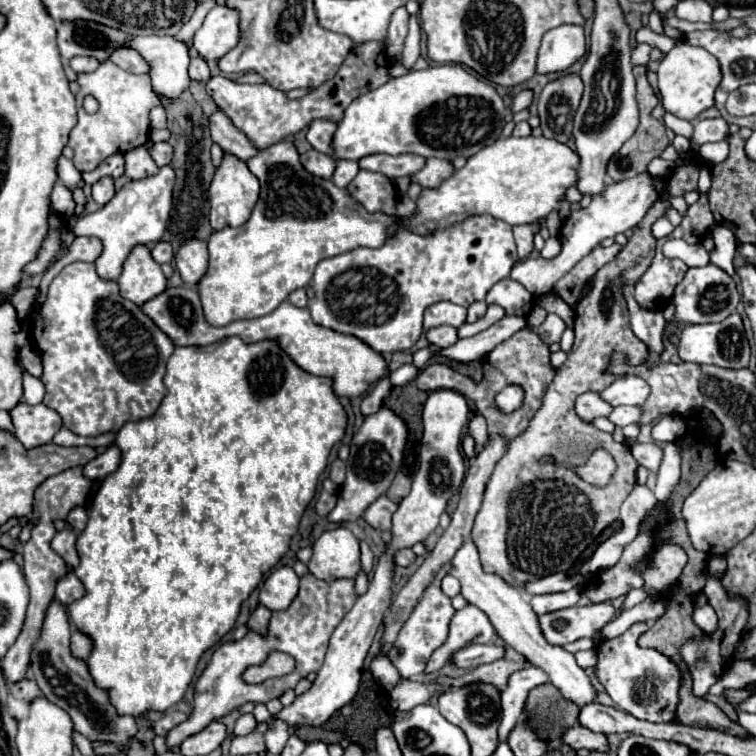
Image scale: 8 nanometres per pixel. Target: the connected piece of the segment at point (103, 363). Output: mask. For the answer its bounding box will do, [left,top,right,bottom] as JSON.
[31,263,173,437]

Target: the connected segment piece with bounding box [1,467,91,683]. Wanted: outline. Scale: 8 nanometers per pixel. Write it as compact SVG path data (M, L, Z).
M73 467L73 469L67 469L59 475L53 475L53 477L45 479L35 489L33 513L27 521L27 525L33 527L31 529L31 539L23 545L23 559L25 559L23 571L25 571L25 579L27 579L27 585L29 585L29 591L31 591L31 603L29 603L29 609L27 609L27 619L25 619L21 635L17 637L15 645L9 649L9 653L1 661L1 669L3 669L3 675L5 675L7 683L19 683L25 677L25 671L29 667L29 653L31 653L31 647L41 633L41 625L43 625L43 619L45 619L45 609L49 607L49 601L53 601L53 597L55 597L55 585L61 577L65 577L67 571L71 571L69 565L65 565L65 561L51 549L51 539L55 535L55 525L53 523L57 519L65 519L67 513L73 507L85 505L87 499L89 499L89 491L91 491L91 481L83 475L81 467Z

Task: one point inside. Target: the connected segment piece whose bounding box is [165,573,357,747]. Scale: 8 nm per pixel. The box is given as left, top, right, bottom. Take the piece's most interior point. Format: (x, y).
(303, 630)

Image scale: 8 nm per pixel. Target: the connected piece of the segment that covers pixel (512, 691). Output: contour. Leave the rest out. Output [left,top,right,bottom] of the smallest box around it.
[499,665,549,743]

